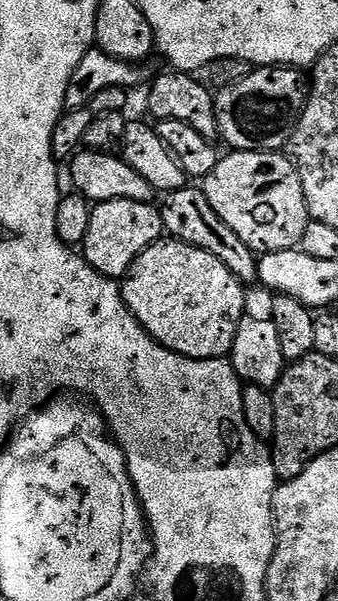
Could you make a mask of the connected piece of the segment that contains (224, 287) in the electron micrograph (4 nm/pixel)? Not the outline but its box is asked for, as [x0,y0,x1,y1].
[119,237,246,359]

